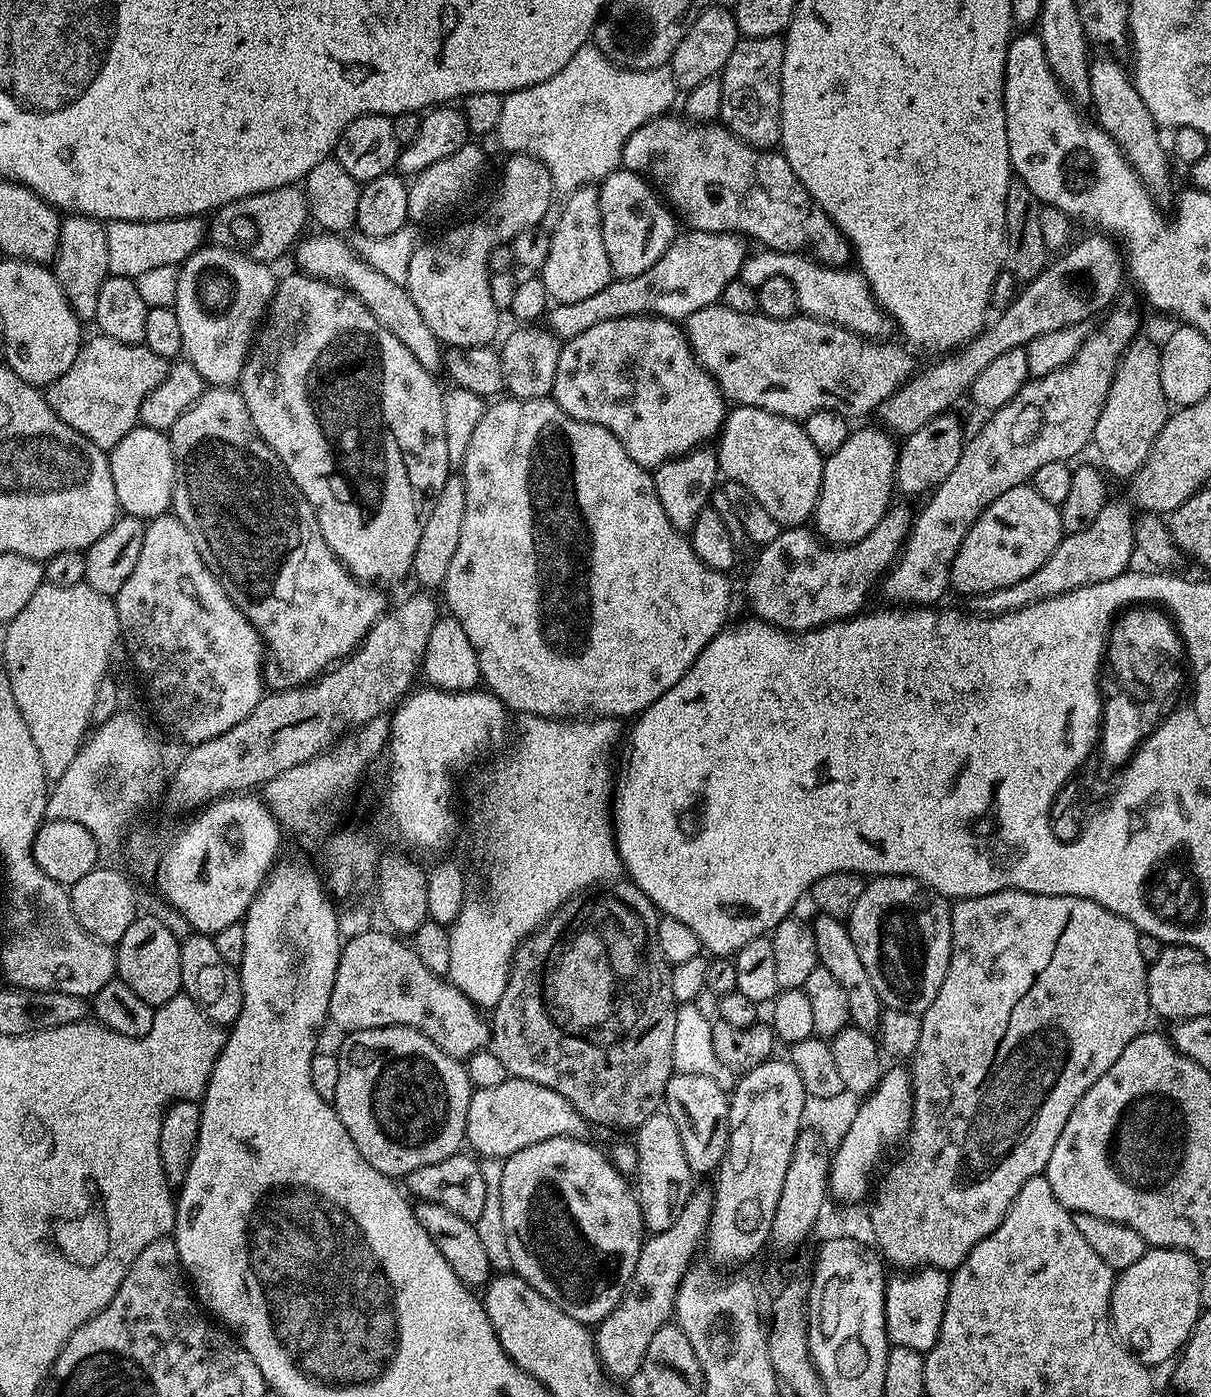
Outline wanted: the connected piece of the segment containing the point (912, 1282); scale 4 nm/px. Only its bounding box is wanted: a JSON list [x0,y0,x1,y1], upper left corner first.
[884,1268,949,1354]

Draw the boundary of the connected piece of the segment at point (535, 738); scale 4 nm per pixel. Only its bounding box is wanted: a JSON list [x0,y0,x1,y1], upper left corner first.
[450,714,622,1010]

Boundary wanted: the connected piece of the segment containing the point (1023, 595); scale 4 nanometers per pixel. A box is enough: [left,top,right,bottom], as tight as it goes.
[970,502,1134,616]

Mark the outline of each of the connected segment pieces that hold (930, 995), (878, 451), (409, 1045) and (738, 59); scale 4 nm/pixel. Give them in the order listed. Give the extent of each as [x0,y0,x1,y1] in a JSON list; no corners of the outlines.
[[846,876,950,1014],[814,427,898,545],[334,1024,474,1178],[718,36,784,150]]

